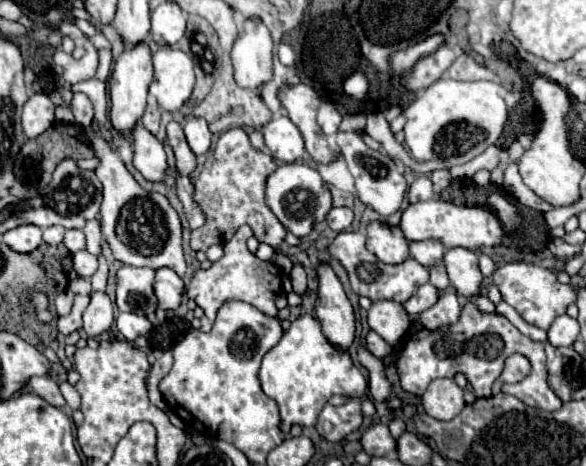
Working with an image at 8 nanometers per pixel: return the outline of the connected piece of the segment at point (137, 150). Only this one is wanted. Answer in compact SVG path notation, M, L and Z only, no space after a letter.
M140 123L132 131L134 141L134 167L142 173L146 181L164 181L168 163L164 145Z

